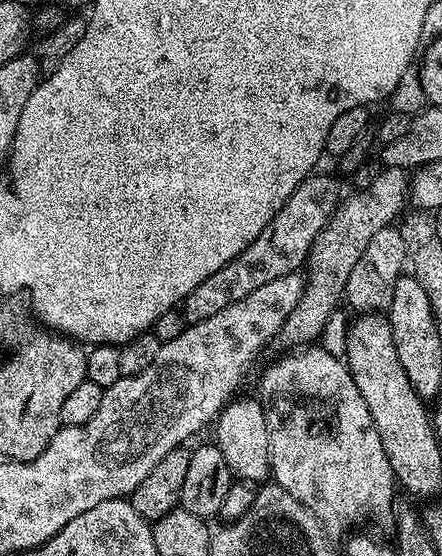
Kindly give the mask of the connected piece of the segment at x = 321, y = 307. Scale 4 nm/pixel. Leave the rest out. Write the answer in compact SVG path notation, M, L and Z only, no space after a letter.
M383 168L376 179L369 184L366 189L359 189L351 192L351 197L343 196L338 202L338 209L328 219L328 223L324 227L324 231L320 231L320 235L316 235L316 239L310 248L310 256L304 266L304 288L300 295L300 303L296 303L296 307L292 311L292 315L288 315L288 319L284 323L284 327L279 330L277 340L282 340L286 347L306 347L314 341L326 329L326 324L330 321L330 316L334 313L334 308L344 301L346 292L346 284L348 283L348 275L352 275L352 267L356 267L356 259L360 259L360 255L364 255L364 247L368 247L368 243L372 240L372 235L376 235L376 231L384 231L391 228L395 224L394 221L402 213L402 208L408 205L408 173L405 169L387 169Z

